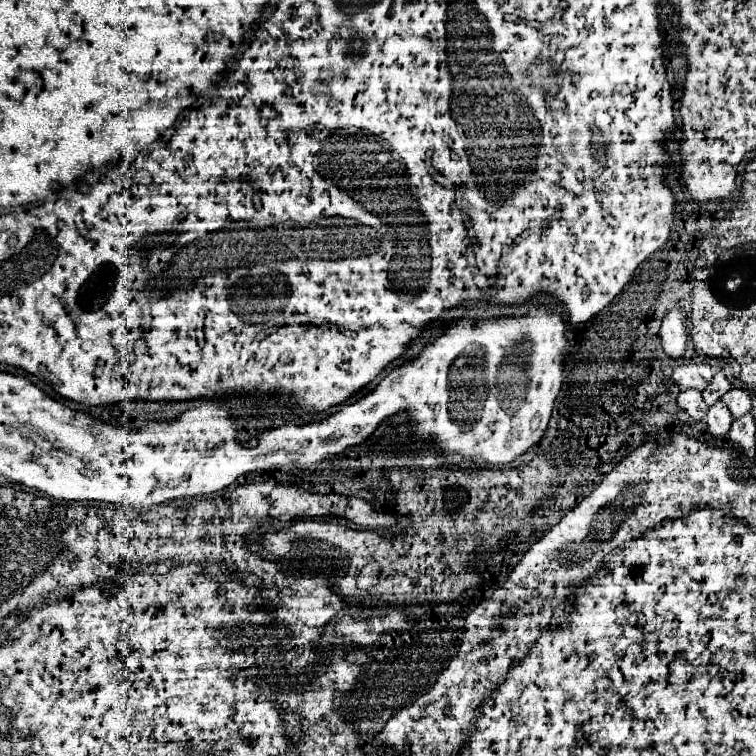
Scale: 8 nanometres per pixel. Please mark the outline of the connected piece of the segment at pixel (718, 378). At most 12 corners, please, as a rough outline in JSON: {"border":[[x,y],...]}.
{"border":[[717,371],[703,399],[707,405],[719,401],[733,385]]}

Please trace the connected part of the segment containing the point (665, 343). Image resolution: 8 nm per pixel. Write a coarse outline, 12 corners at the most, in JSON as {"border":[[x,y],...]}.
{"border":[[673,309],[661,323],[661,347],[681,359],[687,345],[687,317]]}

